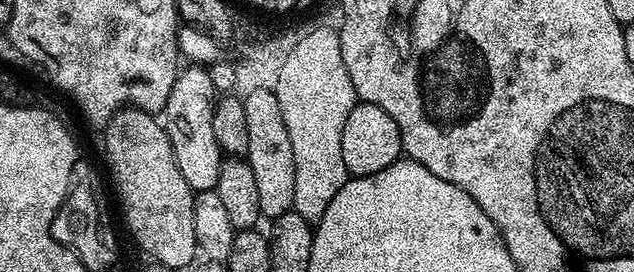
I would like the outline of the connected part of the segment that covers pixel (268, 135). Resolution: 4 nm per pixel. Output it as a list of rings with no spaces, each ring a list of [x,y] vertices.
[[[273,89],[258,90],[242,97],[244,116],[248,118],[248,151],[245,160],[252,167],[256,179],[256,196],[260,199],[262,217],[273,219],[291,212],[296,195],[296,159],[292,159],[292,142],[288,140],[288,127],[284,127],[284,115],[280,115],[280,99],[276,99]]]

